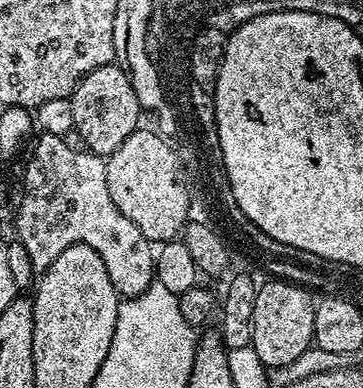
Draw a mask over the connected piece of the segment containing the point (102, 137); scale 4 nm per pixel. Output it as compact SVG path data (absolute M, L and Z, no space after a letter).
M108 65L93 69L76 83L69 98L75 122L74 134L79 134L92 152L114 151L136 129L140 105L131 84L131 76L122 66Z

